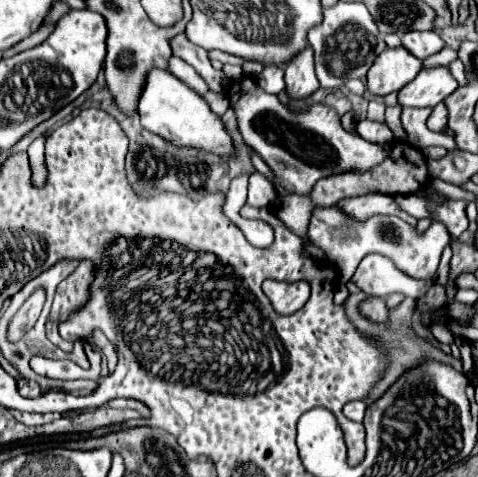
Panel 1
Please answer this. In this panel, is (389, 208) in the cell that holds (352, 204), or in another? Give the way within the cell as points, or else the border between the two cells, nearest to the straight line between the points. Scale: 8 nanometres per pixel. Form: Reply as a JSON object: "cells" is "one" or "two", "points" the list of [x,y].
{"cells":"one","points":[[371,206]]}

